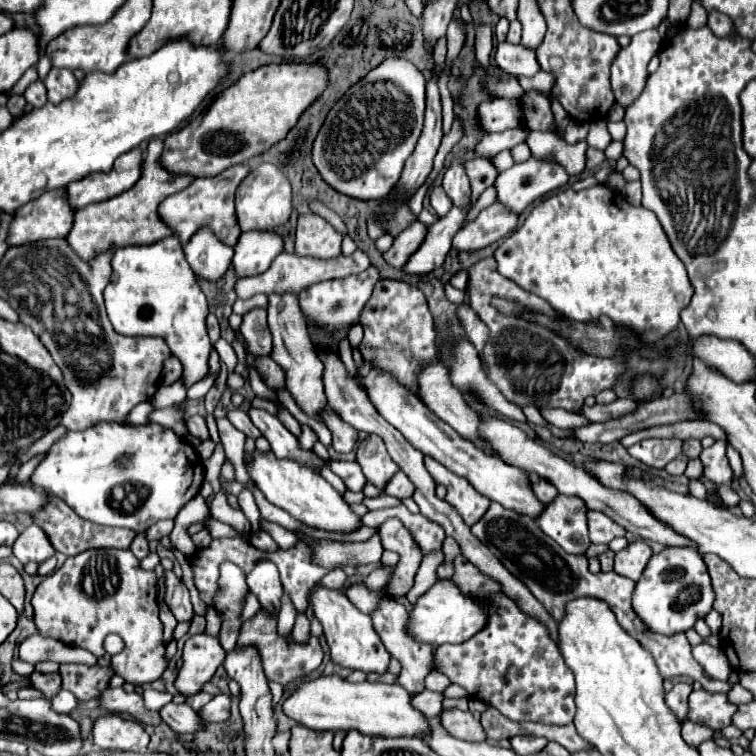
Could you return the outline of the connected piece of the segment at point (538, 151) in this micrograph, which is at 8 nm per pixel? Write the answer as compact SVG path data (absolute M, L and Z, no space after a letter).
M533 130L529 132L525 144L531 148L531 156L537 160L553 160L555 164L563 166L569 174L581 174L585 168L585 142L565 144L553 132Z

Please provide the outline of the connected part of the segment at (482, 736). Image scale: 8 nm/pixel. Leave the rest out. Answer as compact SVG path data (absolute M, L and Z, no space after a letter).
M445 710L441 714L441 724L445 726L445 730L459 738L459 740L467 740L467 742L483 742L487 740L487 734L483 730L483 726L479 724L479 720L475 720L471 716L471 712L461 712L461 710Z

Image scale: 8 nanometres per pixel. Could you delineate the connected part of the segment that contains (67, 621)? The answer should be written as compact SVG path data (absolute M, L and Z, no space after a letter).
M99 548L87 550L73 558L67 558L61 568L57 568L51 576L47 576L33 594L35 608L35 624L39 634L57 638L67 646L77 646L93 652L95 656L103 656L103 640L107 634L119 634L125 642L121 654L113 656L113 668L127 682L139 686L157 680L167 668L165 646L163 646L163 624L159 620L157 606L157 574L155 570L143 570L139 560L131 550L115 550L115 548Z

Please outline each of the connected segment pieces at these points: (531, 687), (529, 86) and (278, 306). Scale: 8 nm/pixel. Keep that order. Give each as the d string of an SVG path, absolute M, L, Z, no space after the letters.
M457 556L455 560L455 576L451 578L461 586L463 592L469 596L477 596L487 602L495 602L499 610L489 614L487 628L483 628L479 634L475 634L471 640L463 644L443 644L435 652L435 662L439 664L439 670L449 676L453 684L459 684L469 692L471 698L479 698L489 702L493 708L497 708L503 716L517 720L517 722L543 722L543 724L569 724L575 718L575 682L573 672L567 668L559 648L549 638L549 632L543 624L539 624L535 618L525 616L513 600L509 600L499 584L493 580L487 580L465 556Z
M539 70L535 76L531 78L519 78L519 84L523 88L523 92L531 92L537 90L539 94L543 94L545 98L551 96L551 84L555 82L555 78L543 70Z
M271 294L269 308L267 308L267 324L273 334L273 352L271 358L283 368L285 372L285 386L299 404L299 408L311 416L319 414L327 404L323 392L323 364L317 358L317 352L311 344L311 336L307 324L303 324L303 312L299 312L299 302L295 294Z

